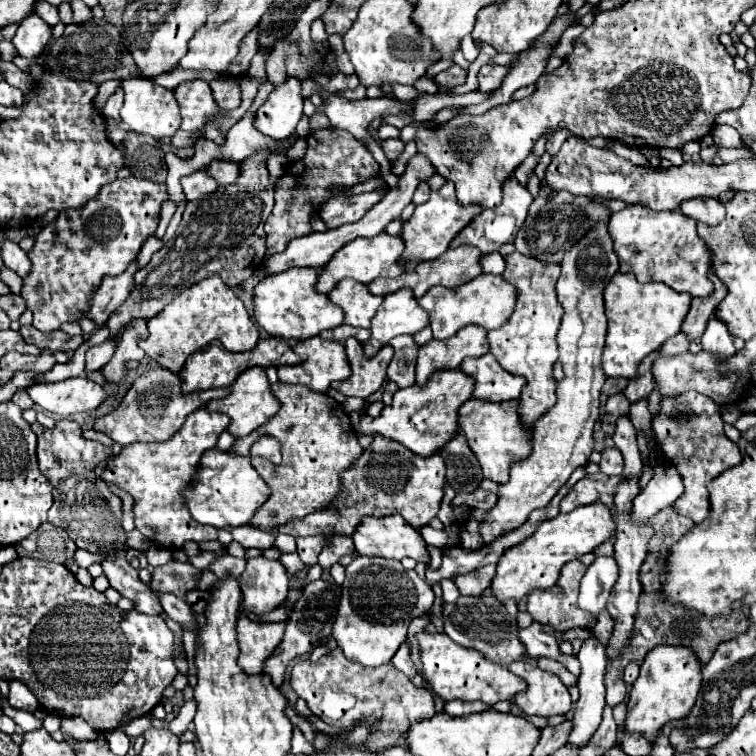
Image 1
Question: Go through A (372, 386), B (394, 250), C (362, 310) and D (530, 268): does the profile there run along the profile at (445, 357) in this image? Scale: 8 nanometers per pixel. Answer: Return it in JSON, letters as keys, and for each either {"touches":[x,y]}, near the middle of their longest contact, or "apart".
{"A":"apart","B":"apart","C":"apart","D":{"touches":[487,341]}}

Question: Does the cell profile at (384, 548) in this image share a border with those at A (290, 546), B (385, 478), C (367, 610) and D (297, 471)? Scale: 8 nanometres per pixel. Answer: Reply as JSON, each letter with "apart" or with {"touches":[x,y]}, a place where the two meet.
{"A":"apart","B":{"touches":[384,516]},"C":{"touches":[379,556]},"D":"apart"}

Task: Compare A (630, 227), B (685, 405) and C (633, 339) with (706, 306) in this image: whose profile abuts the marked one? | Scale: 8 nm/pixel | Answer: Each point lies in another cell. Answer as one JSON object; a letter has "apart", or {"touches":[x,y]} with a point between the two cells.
{"A":{"touches":[711,282]},"B":"apart","C":{"touches":[686,313]}}

